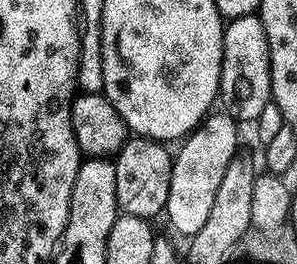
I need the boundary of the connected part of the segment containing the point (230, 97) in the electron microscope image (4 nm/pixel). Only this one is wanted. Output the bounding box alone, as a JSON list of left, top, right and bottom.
[219,16,272,123]

